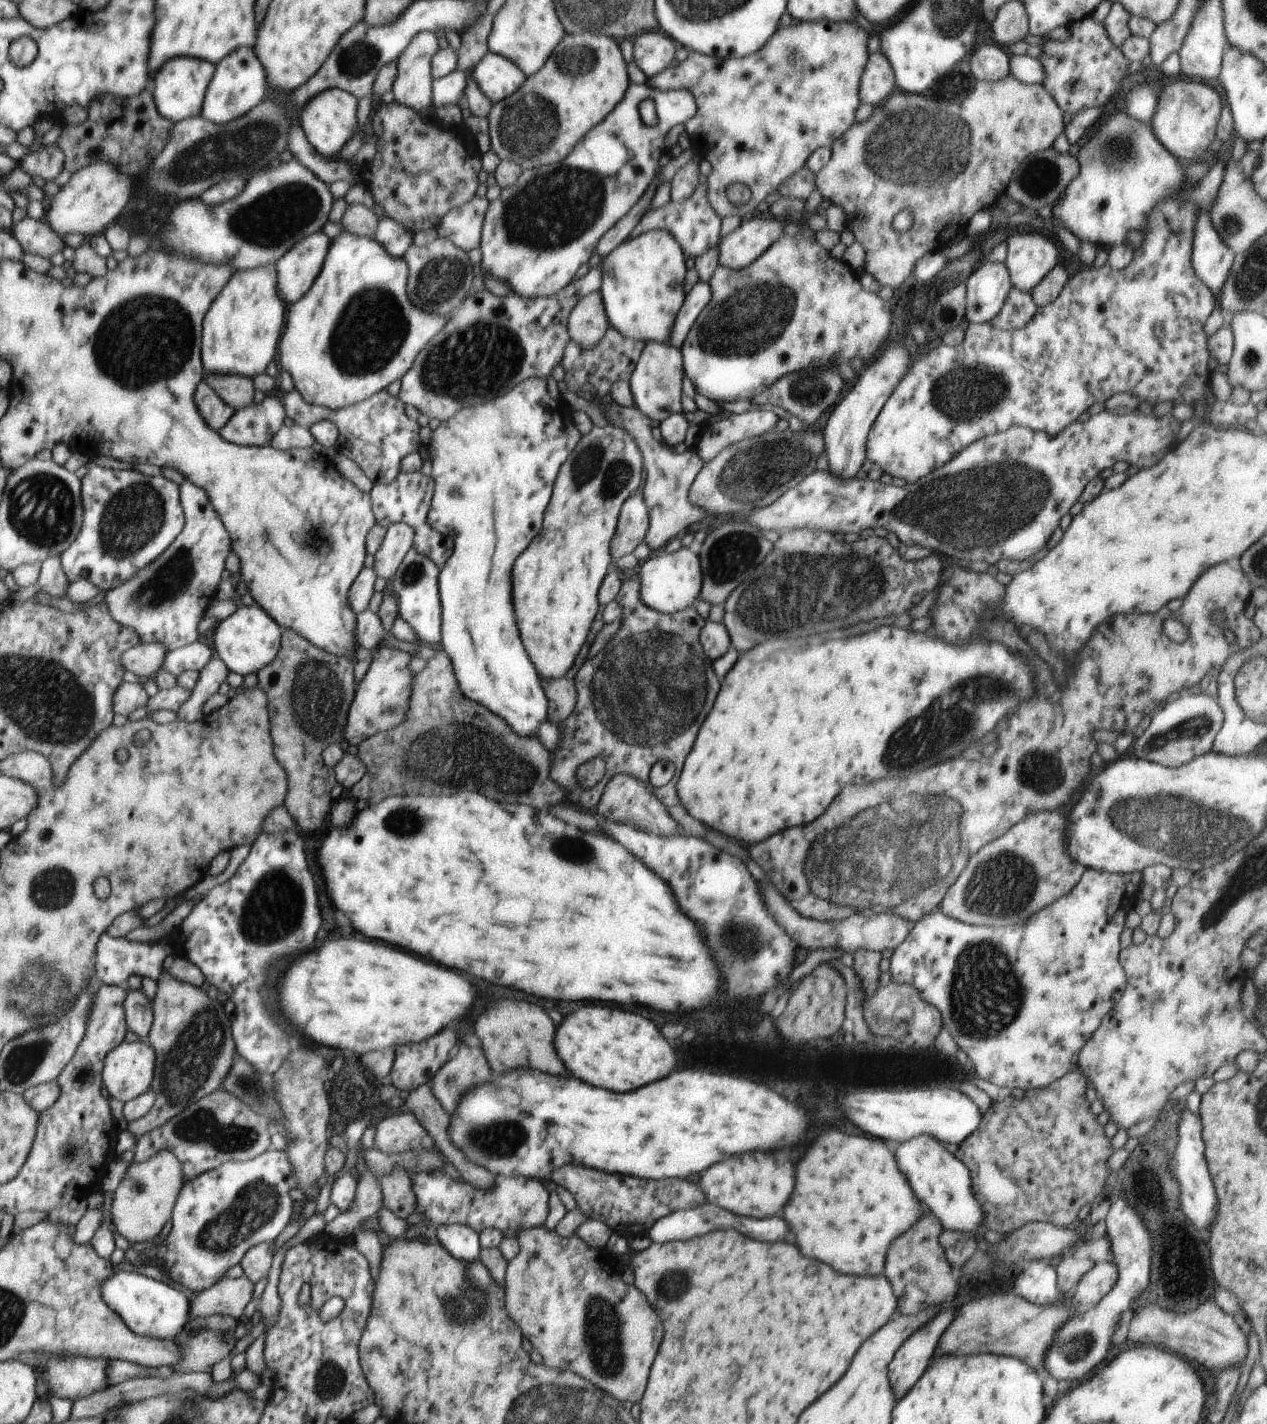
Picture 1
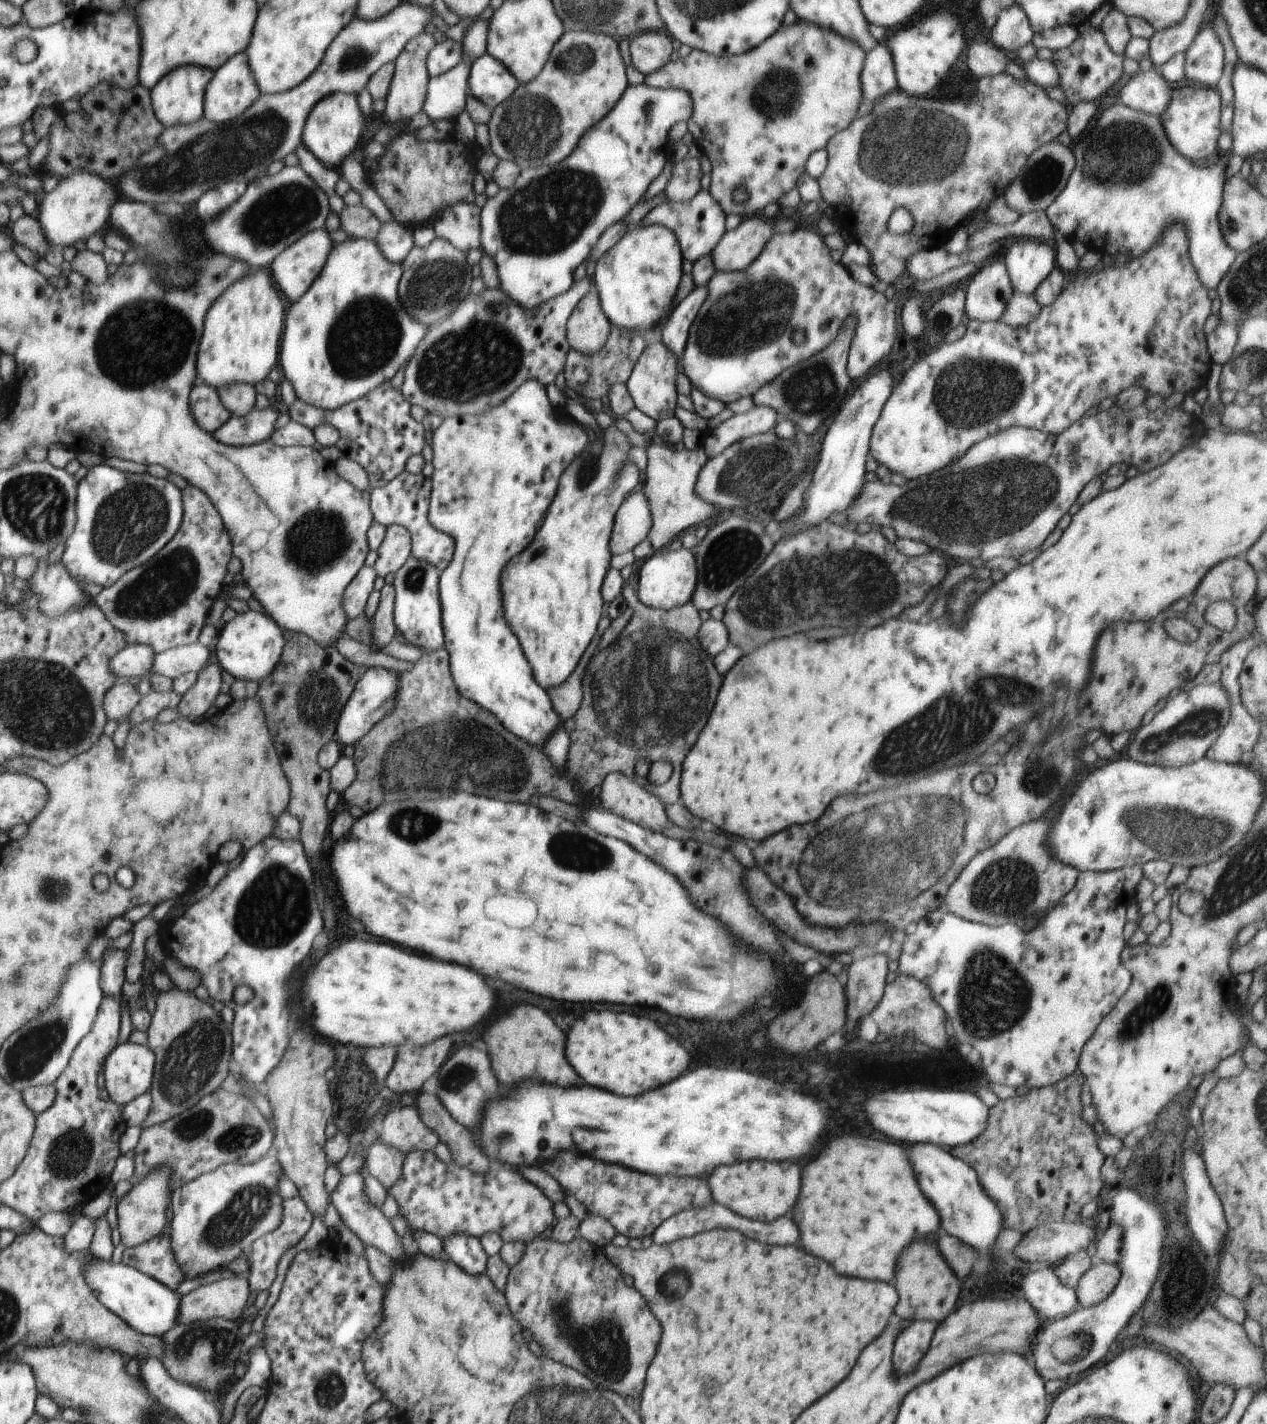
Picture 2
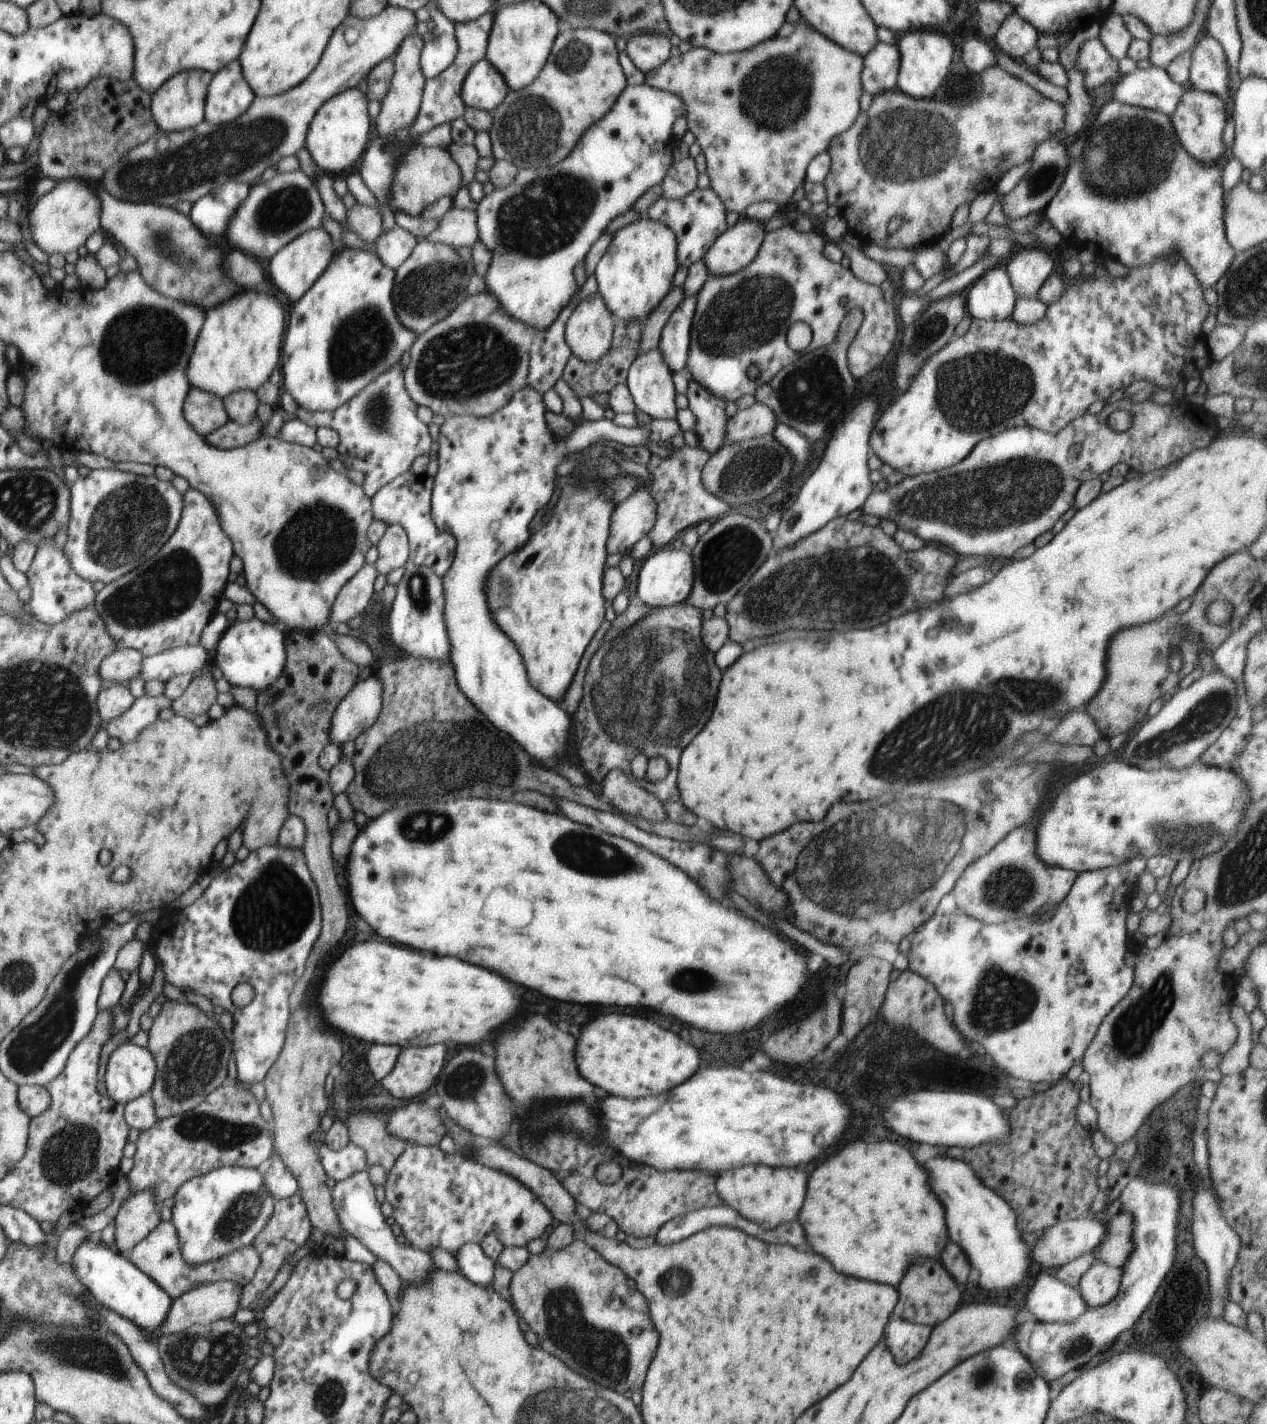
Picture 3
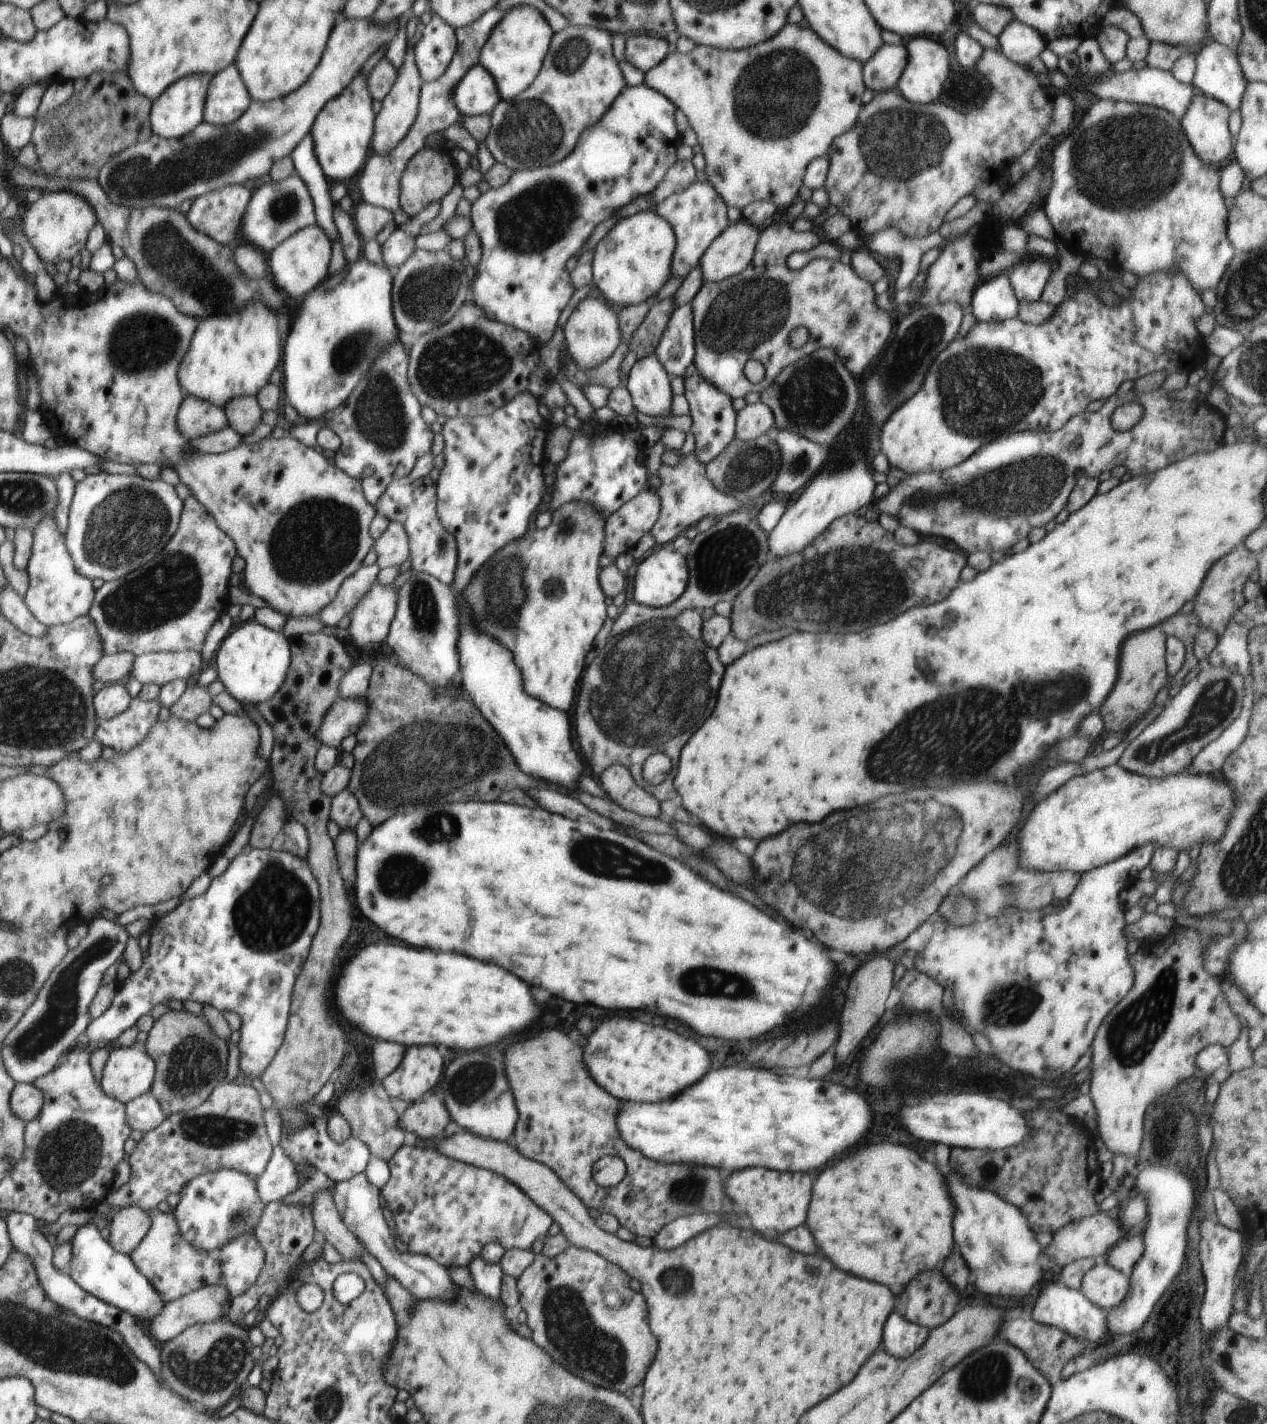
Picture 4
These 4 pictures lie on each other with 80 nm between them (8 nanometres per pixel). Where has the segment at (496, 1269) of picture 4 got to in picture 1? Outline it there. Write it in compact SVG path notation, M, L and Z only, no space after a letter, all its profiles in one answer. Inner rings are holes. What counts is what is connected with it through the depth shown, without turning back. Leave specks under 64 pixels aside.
M450 1224L450 1226L438 1226L438 1230L432 1234L442 1248L448 1254L452 1254L460 1262L480 1261L482 1248L479 1242L479 1234L470 1226L464 1224Z

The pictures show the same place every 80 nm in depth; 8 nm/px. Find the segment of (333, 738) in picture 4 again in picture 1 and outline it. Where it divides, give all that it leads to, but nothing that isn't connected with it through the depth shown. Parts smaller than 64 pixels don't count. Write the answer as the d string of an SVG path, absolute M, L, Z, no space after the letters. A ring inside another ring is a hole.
M397 642L384 644L372 656L368 672L355 686L356 693L350 704L345 739L350 745L360 745L366 738L375 736L380 732L397 728L406 720L410 706L410 692L412 692L412 672L410 661L412 659L410 648Z

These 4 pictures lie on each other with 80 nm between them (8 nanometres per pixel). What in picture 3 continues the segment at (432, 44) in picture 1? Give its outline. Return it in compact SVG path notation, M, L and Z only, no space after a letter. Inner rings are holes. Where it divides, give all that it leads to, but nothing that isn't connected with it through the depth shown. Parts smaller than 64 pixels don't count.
M412 32L410 36L404 38L404 42L400 44L400 49L392 59L395 67L394 78L388 94L386 94L384 100L381 101L382 108L376 118L376 128L380 135L378 141L381 143L390 141L391 139L388 138L391 138L391 135L394 134L396 130L410 125L418 117L426 80L420 68L420 52L422 52L426 40L426 37Z

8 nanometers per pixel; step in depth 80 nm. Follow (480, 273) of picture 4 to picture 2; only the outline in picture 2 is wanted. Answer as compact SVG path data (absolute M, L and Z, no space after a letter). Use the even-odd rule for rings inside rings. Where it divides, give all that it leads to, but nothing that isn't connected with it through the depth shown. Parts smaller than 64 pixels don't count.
M648 84L629 85L615 109L610 110L610 113L597 124L590 127L587 132L580 138L578 145L574 148L572 154L562 160L557 166L540 166L527 167L519 173L516 182L510 188L500 188L496 196L488 198L486 204L481 208L480 214L480 232L481 232L481 247L483 253L488 254L494 264L500 280L500 290L512 298L514 304L522 306L524 310L536 310L536 308L543 307L546 302L552 301L554 298L564 294L572 288L574 284L574 272L576 268L583 264L590 257L596 242L602 237L602 234L616 222L623 221L623 219L634 209L648 190L650 184L660 175L662 170L666 168L666 164L671 159L671 142L669 139L669 132L671 127L680 121L688 121L692 115L692 98L686 90L680 89L658 89L648 86Z

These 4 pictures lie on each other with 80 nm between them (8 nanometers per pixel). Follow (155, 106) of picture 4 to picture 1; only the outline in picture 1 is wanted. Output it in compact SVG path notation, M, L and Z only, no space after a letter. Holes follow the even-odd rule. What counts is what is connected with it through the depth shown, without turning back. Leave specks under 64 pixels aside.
M177 57L168 60L160 72L156 72L155 81L152 82L154 104L158 114L174 124L201 115L203 101L210 80L214 77L215 65L191 57Z

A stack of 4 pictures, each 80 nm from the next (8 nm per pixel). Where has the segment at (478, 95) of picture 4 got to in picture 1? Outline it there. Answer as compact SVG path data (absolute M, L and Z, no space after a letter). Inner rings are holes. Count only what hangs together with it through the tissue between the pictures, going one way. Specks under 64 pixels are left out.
M489 51L471 71L478 90L482 90L492 104L509 98L527 80L514 62Z

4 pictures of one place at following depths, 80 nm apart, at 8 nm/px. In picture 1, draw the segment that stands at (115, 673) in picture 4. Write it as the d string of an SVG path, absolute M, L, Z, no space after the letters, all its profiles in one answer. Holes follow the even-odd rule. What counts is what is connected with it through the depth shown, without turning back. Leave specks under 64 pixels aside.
M158 642L139 643L122 654L120 664L126 668L126 671L148 680L162 669L162 662L168 652L166 646Z

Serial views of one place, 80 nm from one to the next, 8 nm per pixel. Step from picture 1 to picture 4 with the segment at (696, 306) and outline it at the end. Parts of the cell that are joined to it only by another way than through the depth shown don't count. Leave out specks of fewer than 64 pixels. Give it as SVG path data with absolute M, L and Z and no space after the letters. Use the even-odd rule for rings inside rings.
M691 302L673 310L655 350L655 355L670 377L686 376L686 368L693 364L695 345L692 311Z

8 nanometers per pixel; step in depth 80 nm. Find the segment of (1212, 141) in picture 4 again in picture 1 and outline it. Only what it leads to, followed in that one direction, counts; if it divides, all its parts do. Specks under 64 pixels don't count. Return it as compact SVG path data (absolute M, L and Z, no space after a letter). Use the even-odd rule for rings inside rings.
M1183 76L1172 78L1159 94L1158 107L1152 119L1155 138L1178 161L1187 163L1208 157L1208 147L1216 139L1224 98L1209 84Z

